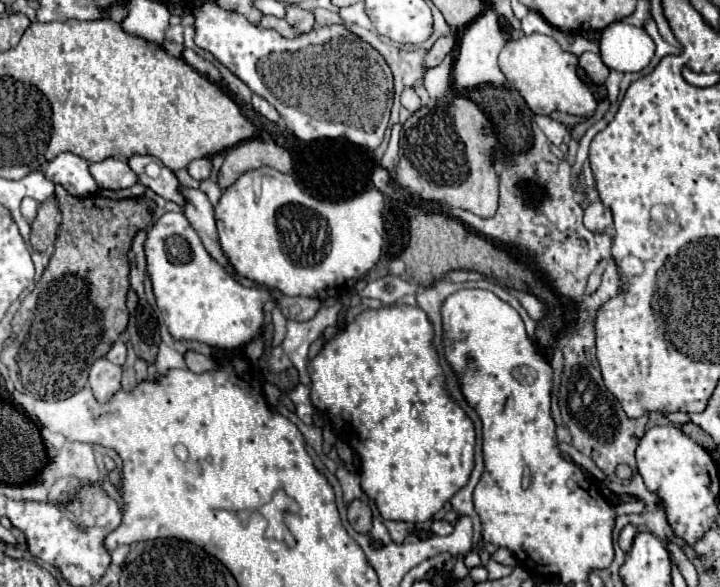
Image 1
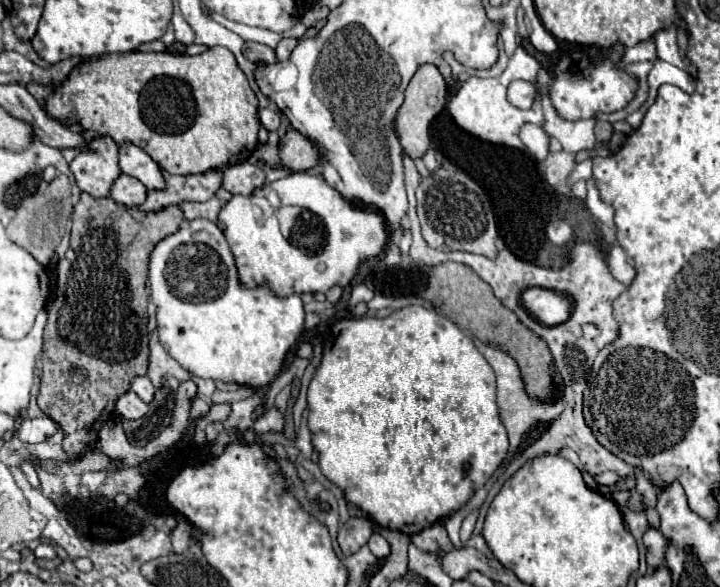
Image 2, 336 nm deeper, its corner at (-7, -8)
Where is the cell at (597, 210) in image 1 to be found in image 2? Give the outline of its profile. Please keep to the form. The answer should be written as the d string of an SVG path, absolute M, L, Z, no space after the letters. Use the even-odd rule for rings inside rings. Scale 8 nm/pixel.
M613 244L607 252L607 266L611 270L611 274L623 282L625 286L629 286L629 282L635 278L635 264L633 260L627 256L627 252L619 246L619 244Z

